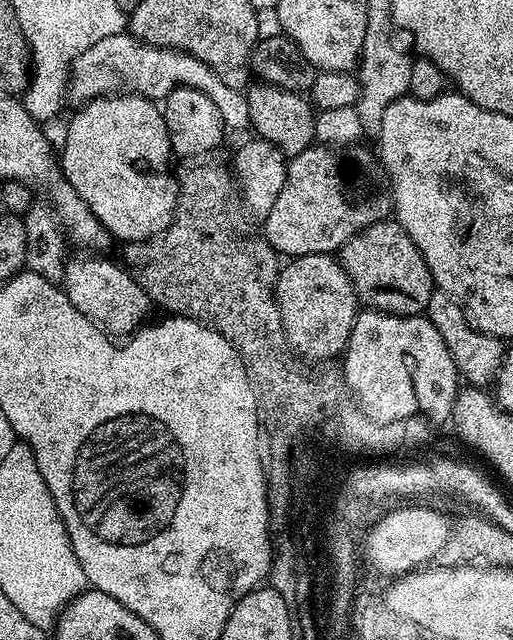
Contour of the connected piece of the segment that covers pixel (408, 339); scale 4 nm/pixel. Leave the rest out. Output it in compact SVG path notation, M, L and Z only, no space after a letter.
M360 312L341 362L344 379L358 405L376 421L406 421L420 413L432 423L438 423L446 417L448 420L455 412L455 397L461 388L459 369L453 363L453 355L449 355L445 339L441 339L441 331L425 315L398 317L392 313Z

